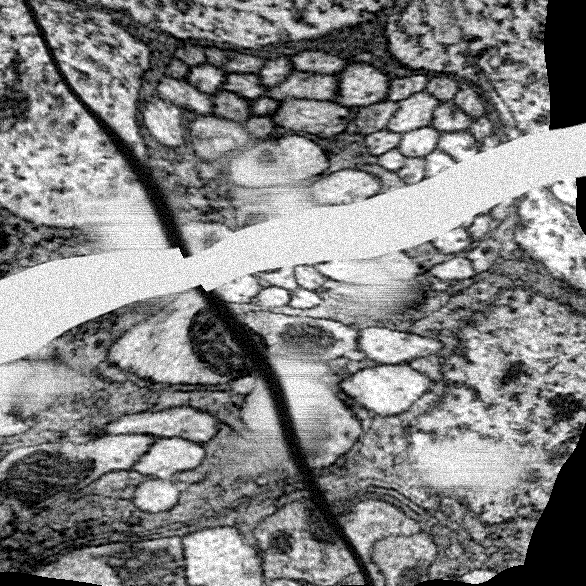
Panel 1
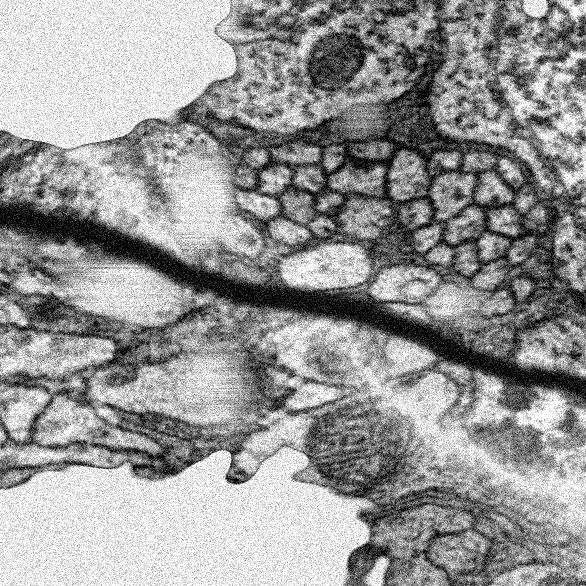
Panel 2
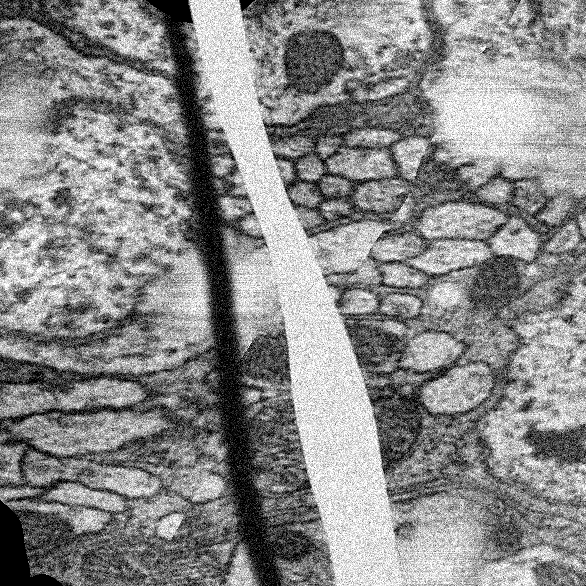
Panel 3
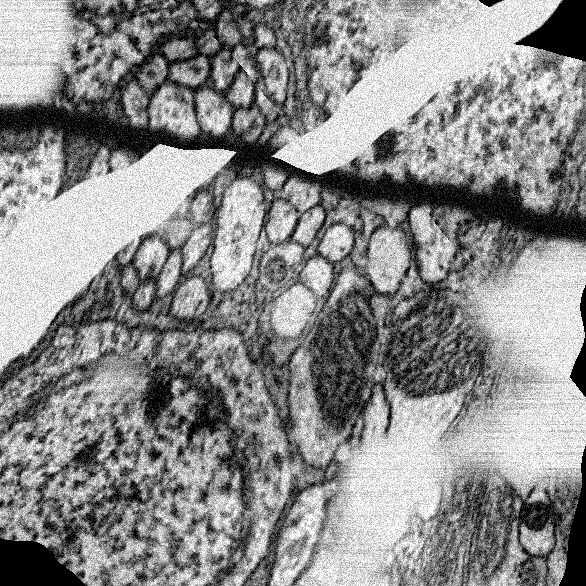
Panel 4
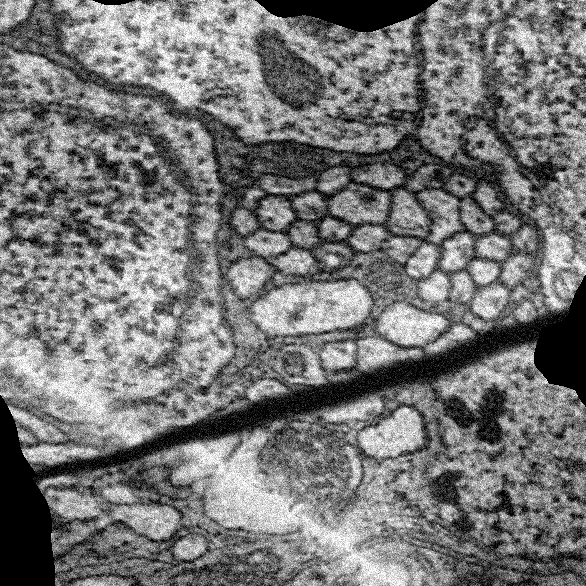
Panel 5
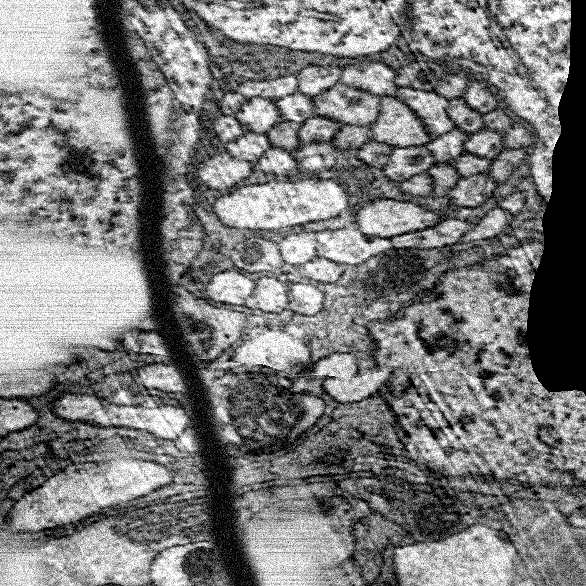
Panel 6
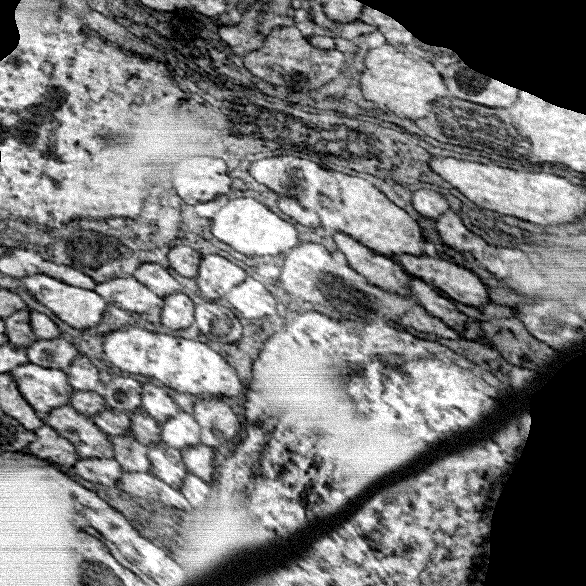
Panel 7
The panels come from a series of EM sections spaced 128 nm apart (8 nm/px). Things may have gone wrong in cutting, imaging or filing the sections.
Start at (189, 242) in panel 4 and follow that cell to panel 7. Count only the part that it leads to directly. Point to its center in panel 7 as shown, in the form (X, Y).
(156, 402)

